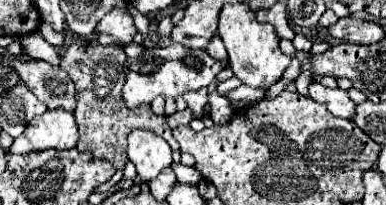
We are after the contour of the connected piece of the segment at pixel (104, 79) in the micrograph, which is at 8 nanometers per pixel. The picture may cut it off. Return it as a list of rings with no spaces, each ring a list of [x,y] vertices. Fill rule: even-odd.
[[[79,39],[77,43],[69,45],[61,59],[61,69],[71,77],[71,81],[77,87],[77,109],[75,109],[75,121],[79,125],[79,151],[87,151],[93,157],[107,159],[117,169],[125,169],[127,165],[127,137],[133,129],[149,129],[155,131],[159,137],[163,137],[173,151],[179,151],[177,141],[173,139],[169,127],[165,125],[165,117],[153,115],[151,107],[141,105],[137,109],[127,109],[125,101],[121,97],[121,87],[125,83],[125,51],[117,45],[103,47],[97,43],[97,39]]]

